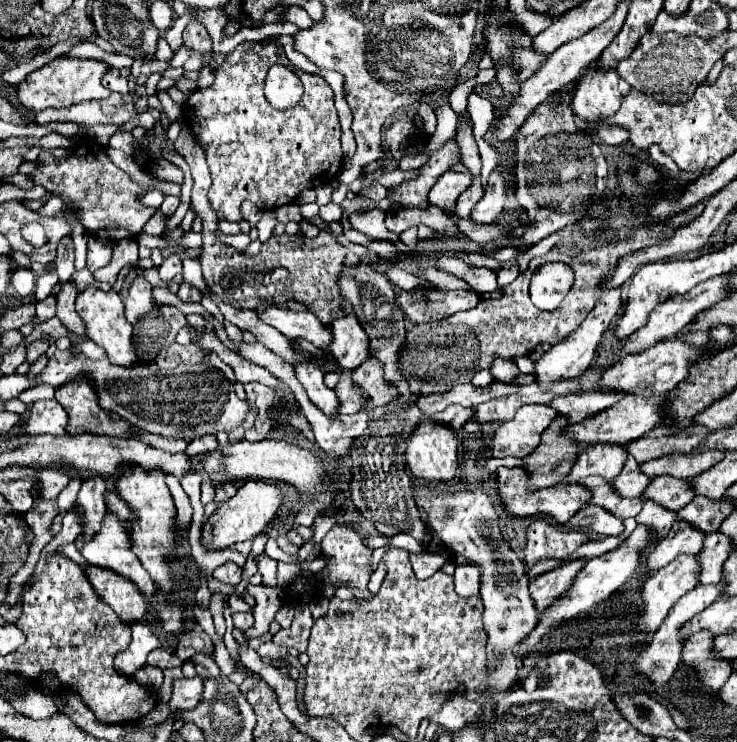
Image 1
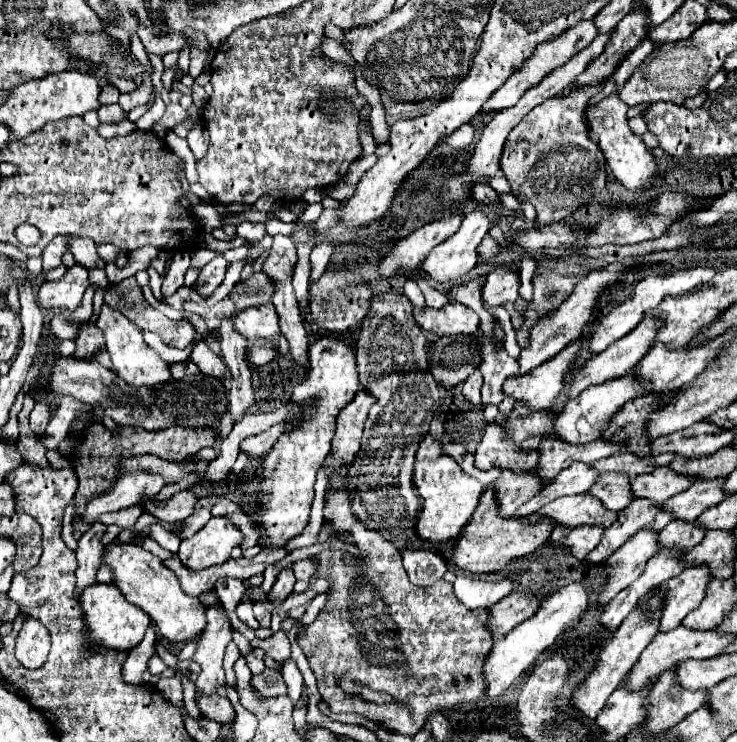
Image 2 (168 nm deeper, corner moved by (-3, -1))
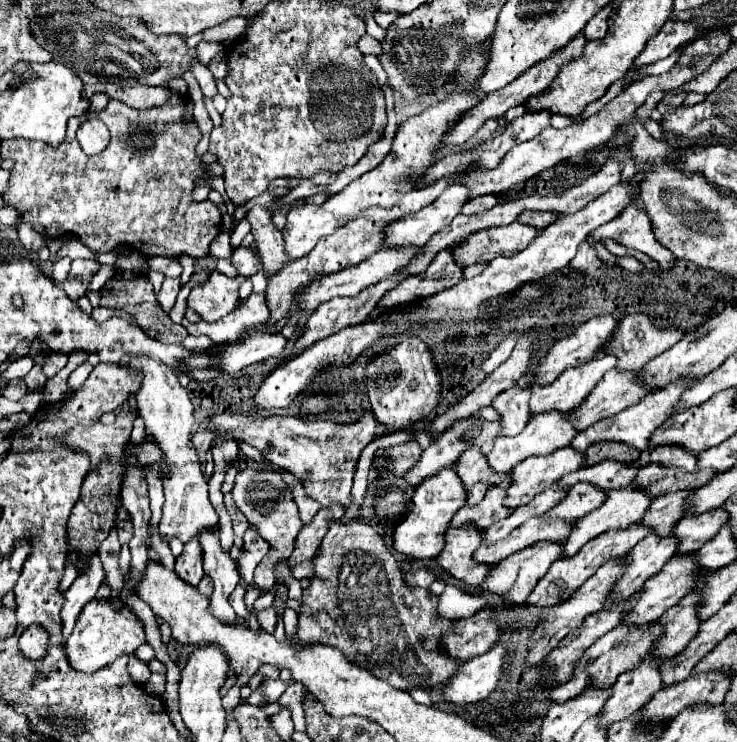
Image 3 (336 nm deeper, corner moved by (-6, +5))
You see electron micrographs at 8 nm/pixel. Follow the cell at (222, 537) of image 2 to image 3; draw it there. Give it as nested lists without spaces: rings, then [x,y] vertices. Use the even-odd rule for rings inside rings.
[[[192,539],[190,543],[184,545],[182,555],[176,559],[174,571],[176,571],[176,575],[180,579],[184,579],[186,583],[190,583],[192,587],[196,587],[200,583],[200,579],[204,577],[204,569],[202,569],[200,543],[196,539]]]

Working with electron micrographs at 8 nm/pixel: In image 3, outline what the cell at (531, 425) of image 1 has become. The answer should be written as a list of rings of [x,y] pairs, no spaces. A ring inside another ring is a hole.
[[[468,447],[452,465],[456,475],[460,475],[460,481],[464,483],[464,489],[468,491],[468,499],[466,505],[474,507],[476,503],[480,503],[488,491],[488,487],[502,487],[508,489],[510,485],[510,475],[508,473],[494,473],[484,455],[480,453],[478,447]]]

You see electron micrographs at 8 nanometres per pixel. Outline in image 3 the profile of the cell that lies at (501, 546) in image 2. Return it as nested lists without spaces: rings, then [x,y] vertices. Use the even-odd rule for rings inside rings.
[[[460,527],[446,531],[446,545],[436,557],[438,567],[454,579],[460,579],[468,585],[480,585],[490,565],[480,565],[472,559],[472,551],[484,541],[482,531],[476,527]]]

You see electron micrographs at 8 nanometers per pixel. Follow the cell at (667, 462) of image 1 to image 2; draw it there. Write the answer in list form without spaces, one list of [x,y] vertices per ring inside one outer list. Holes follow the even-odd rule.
[[[655,467],[651,473],[643,473],[631,481],[631,489],[635,497],[647,497],[657,505],[663,505],[669,497],[685,491],[697,477],[681,477],[681,473],[673,473],[673,469]]]

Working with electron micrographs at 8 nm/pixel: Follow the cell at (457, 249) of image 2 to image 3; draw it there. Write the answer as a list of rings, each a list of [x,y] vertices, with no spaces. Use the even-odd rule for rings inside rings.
[[[452,247],[444,249],[436,255],[436,259],[430,263],[430,267],[416,277],[406,279],[400,283],[396,289],[388,291],[376,305],[376,313],[388,313],[390,309],[410,305],[422,297],[436,295],[438,291],[444,291],[456,283],[460,283],[462,277],[462,267],[456,265],[452,259]]]

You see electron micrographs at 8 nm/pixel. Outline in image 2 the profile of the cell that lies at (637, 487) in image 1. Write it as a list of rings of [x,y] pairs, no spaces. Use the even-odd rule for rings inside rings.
[[[603,473],[597,483],[589,489],[589,495],[597,497],[607,509],[621,511],[625,505],[633,501],[633,495],[629,493],[631,479],[625,477],[625,473]]]

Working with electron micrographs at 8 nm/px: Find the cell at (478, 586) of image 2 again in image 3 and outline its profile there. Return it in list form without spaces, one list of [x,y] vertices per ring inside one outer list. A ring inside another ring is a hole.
[[[446,585],[444,593],[438,599],[436,615],[440,615],[440,619],[456,621],[456,619],[472,617],[484,605],[486,605],[484,595],[468,595],[468,593],[462,593],[460,589],[456,589],[454,585]]]

